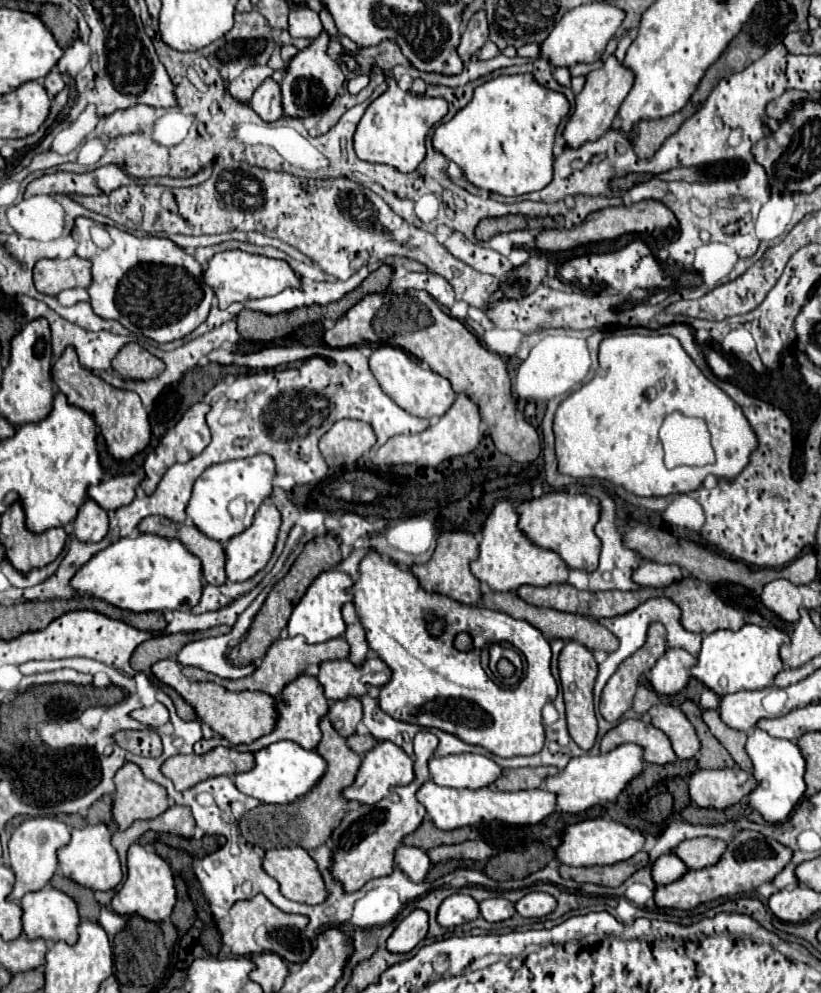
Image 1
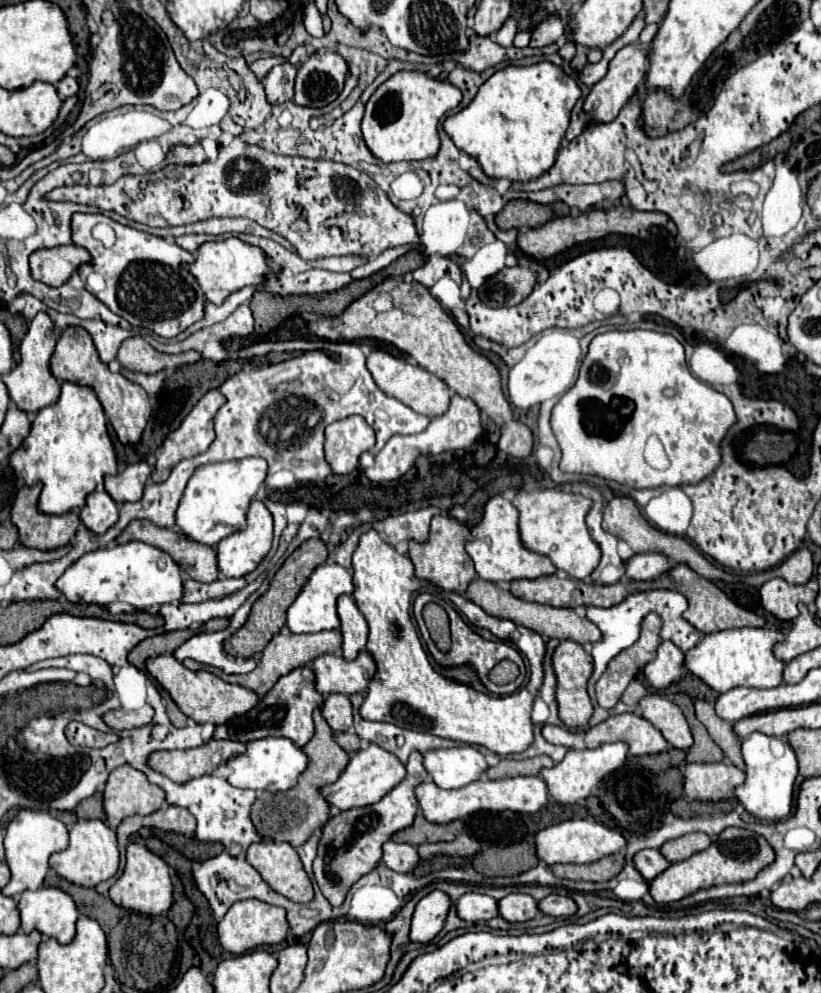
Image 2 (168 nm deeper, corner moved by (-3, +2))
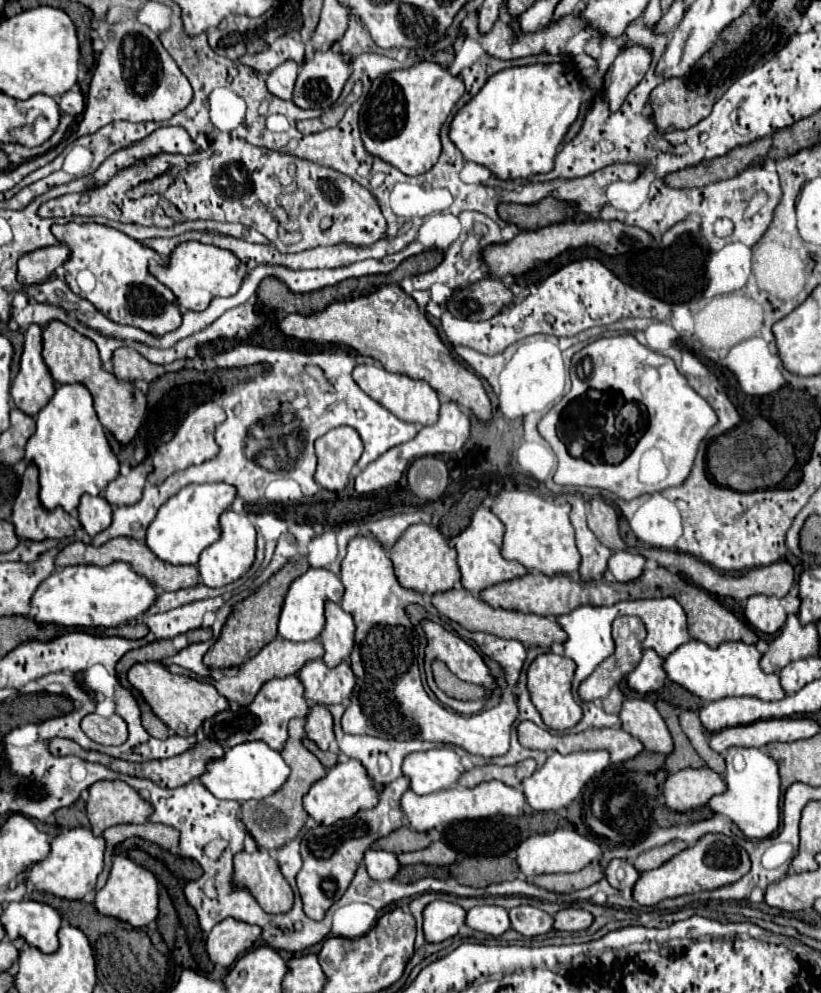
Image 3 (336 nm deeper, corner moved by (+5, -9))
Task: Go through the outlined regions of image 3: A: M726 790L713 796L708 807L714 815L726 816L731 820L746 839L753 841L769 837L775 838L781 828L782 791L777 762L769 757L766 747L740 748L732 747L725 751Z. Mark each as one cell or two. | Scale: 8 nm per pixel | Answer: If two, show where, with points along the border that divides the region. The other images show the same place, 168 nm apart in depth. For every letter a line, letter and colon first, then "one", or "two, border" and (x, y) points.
A: one

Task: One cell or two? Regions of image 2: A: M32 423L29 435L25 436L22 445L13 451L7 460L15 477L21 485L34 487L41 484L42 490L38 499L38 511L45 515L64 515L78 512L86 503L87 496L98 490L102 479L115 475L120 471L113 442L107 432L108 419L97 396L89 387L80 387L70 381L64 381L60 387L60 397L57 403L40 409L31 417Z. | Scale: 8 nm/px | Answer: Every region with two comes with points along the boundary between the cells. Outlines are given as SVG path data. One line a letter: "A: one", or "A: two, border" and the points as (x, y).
A: one

